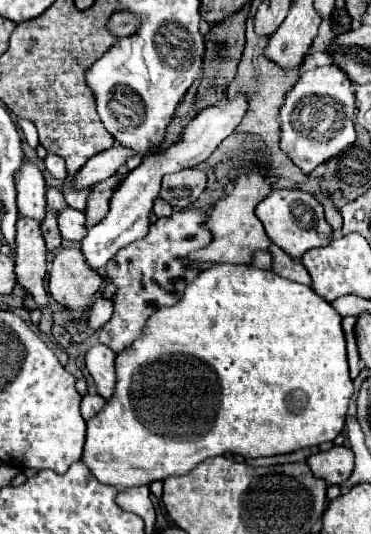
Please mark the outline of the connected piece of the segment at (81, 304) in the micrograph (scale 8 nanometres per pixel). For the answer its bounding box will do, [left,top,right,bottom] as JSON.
[48,248,104,322]

